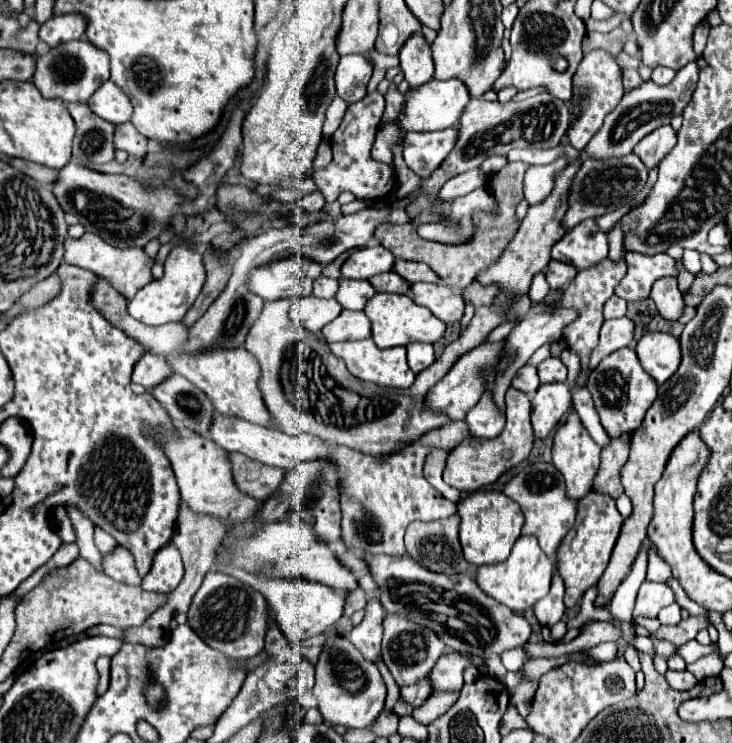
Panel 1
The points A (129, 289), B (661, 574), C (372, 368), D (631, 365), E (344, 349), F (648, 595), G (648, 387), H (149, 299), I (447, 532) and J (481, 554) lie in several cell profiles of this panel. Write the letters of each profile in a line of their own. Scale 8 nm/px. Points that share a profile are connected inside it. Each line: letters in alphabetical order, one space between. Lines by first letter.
A
B
C E
D G
F
H
I
J

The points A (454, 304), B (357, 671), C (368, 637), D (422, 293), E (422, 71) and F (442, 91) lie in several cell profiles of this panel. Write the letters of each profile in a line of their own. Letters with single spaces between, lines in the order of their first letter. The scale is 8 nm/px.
A D
B
C
E
F

